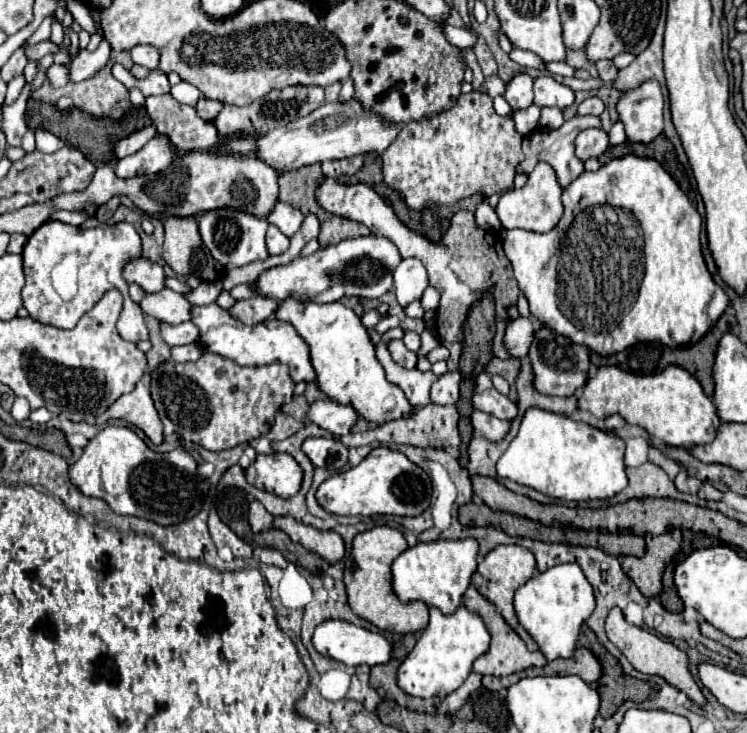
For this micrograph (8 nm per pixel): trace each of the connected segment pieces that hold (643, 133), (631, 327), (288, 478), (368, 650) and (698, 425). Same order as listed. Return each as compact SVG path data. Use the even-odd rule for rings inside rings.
M656 80L644 82L640 88L622 94L618 102L620 120L626 126L630 142L648 144L662 134L664 98Z
M630 154L630 156L624 156L624 158L618 158L618 160L612 160L612 162L604 164L596 172L584 172L568 188L564 188L562 200L564 200L564 206L566 206L564 216L560 218L560 222L550 232L536 234L536 232L526 232L526 230L502 230L504 254L506 254L506 258L514 266L514 278L518 280L518 288L526 296L526 300L530 304L530 314L534 318L538 318L552 332L562 334L562 336L570 338L576 344L584 344L584 346L588 346L590 350L594 350L594 352L598 352L602 356L610 356L610 354L622 352L622 350L630 348L630 346L634 346L638 342L660 342L660 344L672 346L672 348L686 346L686 344L696 344L706 332L710 332L714 328L714 324L718 322L718 318L730 306L730 298L714 282L714 278L708 272L708 266L704 262L702 248L700 248L702 218L700 218L698 210L692 206L692 202L688 200L688 196L674 182L674 178L654 158L638 158L638 156ZM592 206L612 206L612 220L586 220L586 218L576 218L580 212L586 212ZM578 232L580 232L580 240L578 240L576 246L572 246L572 252L570 252L570 244L572 244L570 240L572 238L578 238Z
M258 454L256 462L246 468L246 478L256 488L274 492L282 500L288 500L298 494L304 472L290 454Z
M326 620L322 622L316 632L314 632L314 648L322 654L322 656L328 656L328 658L334 658L346 666L376 666L376 664L386 664L392 656L392 646L390 642L378 634L378 632L370 632L366 628L358 628L350 622L344 622L344 620Z
M602 366L580 390L578 408L592 412L600 420L620 414L628 424L644 428L648 436L688 450L712 442L722 424L714 402L704 394L700 382L680 366L668 366L664 372L650 376L636 376L618 370L618 366Z

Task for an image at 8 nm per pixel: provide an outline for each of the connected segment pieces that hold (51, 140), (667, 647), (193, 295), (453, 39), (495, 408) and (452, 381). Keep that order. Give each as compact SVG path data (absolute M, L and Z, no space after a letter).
M34 130L34 136L36 136L36 148L40 150L40 152L56 152L58 148L62 148L62 146L66 146L60 138L56 138L54 134L50 134L50 132L46 132L46 130Z
M612 608L610 610L610 614L606 618L606 636L630 660L630 664L638 672L648 674L648 676L660 676L670 686L674 686L674 688L682 690L684 694L688 694L688 698L692 698L696 704L706 704L706 698L702 696L698 684L694 682L694 678L692 678L692 674L688 670L688 656L686 656L686 652L682 652L680 648L676 648L672 642L666 642L666 640L658 638L656 634L646 632L640 626L628 624L620 608Z
M202 282L196 290L192 290L186 298L194 304L194 306L204 306L204 304L212 304L216 302L216 298L222 292L222 282Z
M444 24L444 36L453 45L459 48L472 48L477 37L466 28L457 28L448 24Z
M482 372L476 378L476 392L474 392L472 402L474 402L476 410L488 412L488 414L492 414L492 416L496 416L500 420L514 420L516 414L518 414L516 404L508 396L500 394L492 386L492 382L490 382L490 378L488 378L486 372Z
M446 372L438 378L432 386L432 404L450 406L458 402L458 386L460 386L460 372Z

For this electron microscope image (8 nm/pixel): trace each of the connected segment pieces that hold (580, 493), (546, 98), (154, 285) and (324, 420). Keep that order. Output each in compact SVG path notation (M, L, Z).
M530 408L520 424L518 436L498 460L498 474L568 502L606 500L616 496L628 484L624 472L624 448L624 440L614 432L576 422L564 414Z
M550 76L538 77L534 80L534 104L544 108L544 106L554 106L554 108L570 108L574 104L574 92L556 82L554 78Z
M136 258L132 262L128 262L128 266L124 268L124 278L128 282L136 282L144 288L146 294L154 294L160 292L166 284L166 274L162 270L162 266L146 260L146 258Z
M316 400L308 406L308 420L316 426L330 430L336 436L344 436L350 432L352 424L358 420L358 414L352 406L342 406L334 400Z

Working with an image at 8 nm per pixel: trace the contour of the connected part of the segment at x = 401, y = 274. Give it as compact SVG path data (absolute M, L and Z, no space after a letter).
M418 258L402 260L394 274L394 290L400 306L410 304L412 300L420 300L426 288L428 274L424 270L424 264Z

